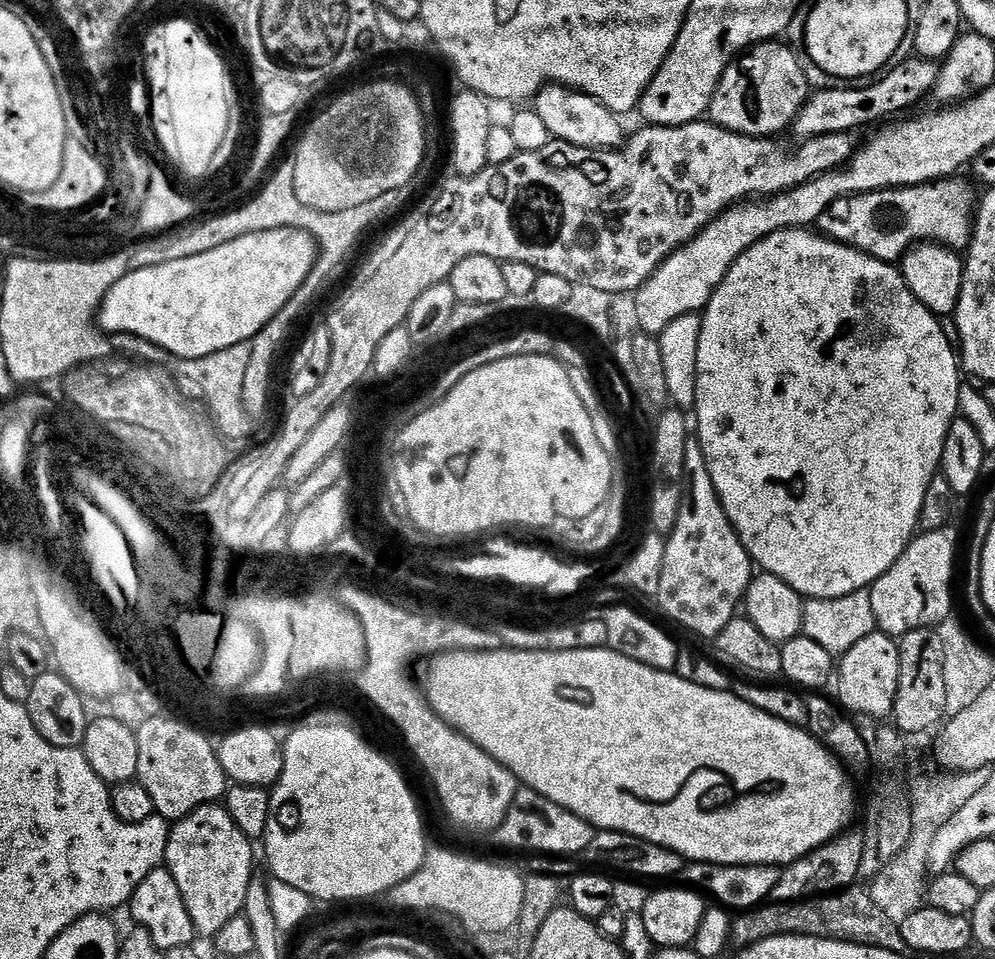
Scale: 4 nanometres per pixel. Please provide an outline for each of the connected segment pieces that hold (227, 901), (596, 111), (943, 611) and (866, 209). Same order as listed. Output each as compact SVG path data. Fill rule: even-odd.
M216 802L193 809L188 816L181 817L171 825L168 845L164 850L164 864L174 882L178 882L178 890L182 890L182 902L186 902L186 910L201 937L215 937L216 932L230 918L243 913L246 890L254 879L252 848L254 848L253 841L249 840L246 834L242 834L242 830L238 830L234 818L230 818L228 809Z
M549 84L540 89L534 97L534 111L538 118L546 125L549 137L561 140L574 146L583 148L603 148L605 150L616 150L625 143L626 131L620 125L621 117L617 113L610 111L602 102L598 102L593 96L588 96L585 92L577 92L575 88L566 88L563 84Z
M945 526L933 532L921 531L870 589L876 627L893 638L905 636L915 628L925 630L940 625L953 615L952 571L956 568L956 532Z
M949 178L946 180L937 180L930 184L916 184L913 188L883 188L881 192L859 192L857 196L844 196L840 200L836 200L823 214L821 214L818 221L818 228L823 235L827 236L829 240L836 240L840 244L847 244L849 248L856 248L860 252L866 253L868 256L873 256L876 260L887 260L889 262L896 262L903 257L904 253L909 248L913 247L917 242L935 242L945 248L953 250L967 249L974 227L974 208L968 205L968 188L964 184L959 184L959 179Z

